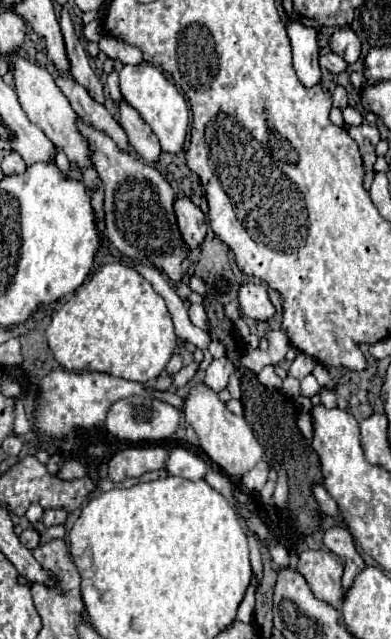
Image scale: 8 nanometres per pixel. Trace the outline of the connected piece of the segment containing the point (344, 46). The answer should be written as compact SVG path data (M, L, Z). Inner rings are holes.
M337 29L329 37L329 49L339 57L343 57L347 63L355 63L361 57L361 43L357 35L349 29Z

